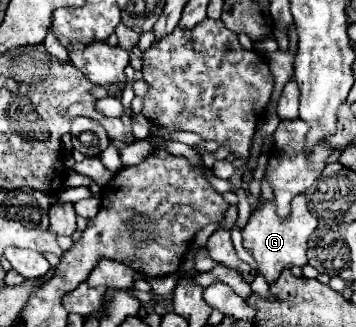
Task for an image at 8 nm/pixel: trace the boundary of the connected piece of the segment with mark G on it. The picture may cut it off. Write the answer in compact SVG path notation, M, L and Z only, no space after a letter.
M300 194L292 200L292 216L288 220L280 220L276 216L274 202L264 202L264 204L260 204L260 208L256 212L252 212L246 228L242 230L244 248L254 256L254 260L258 264L258 272L266 278L268 284L272 284L278 280L282 270L292 268L292 266L302 268L308 264L308 256L306 256L308 238L316 230L316 226L318 226L318 220L308 212L304 194Z

